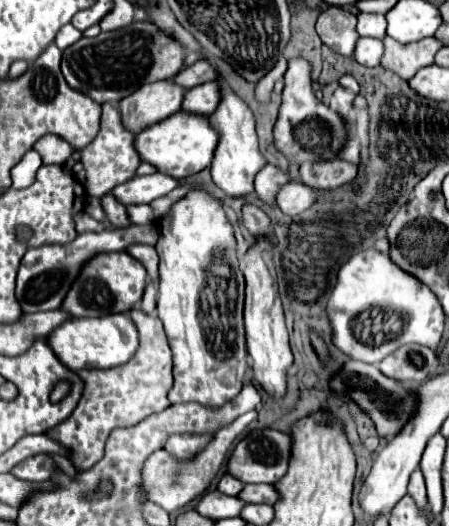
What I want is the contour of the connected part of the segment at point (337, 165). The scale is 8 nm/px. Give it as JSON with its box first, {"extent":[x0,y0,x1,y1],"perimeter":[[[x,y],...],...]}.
{"extent":[299,160,357,188],"perimeter":[[[345,160],[303,164],[299,168],[303,184],[311,188],[339,188],[357,176],[357,164]]]}

